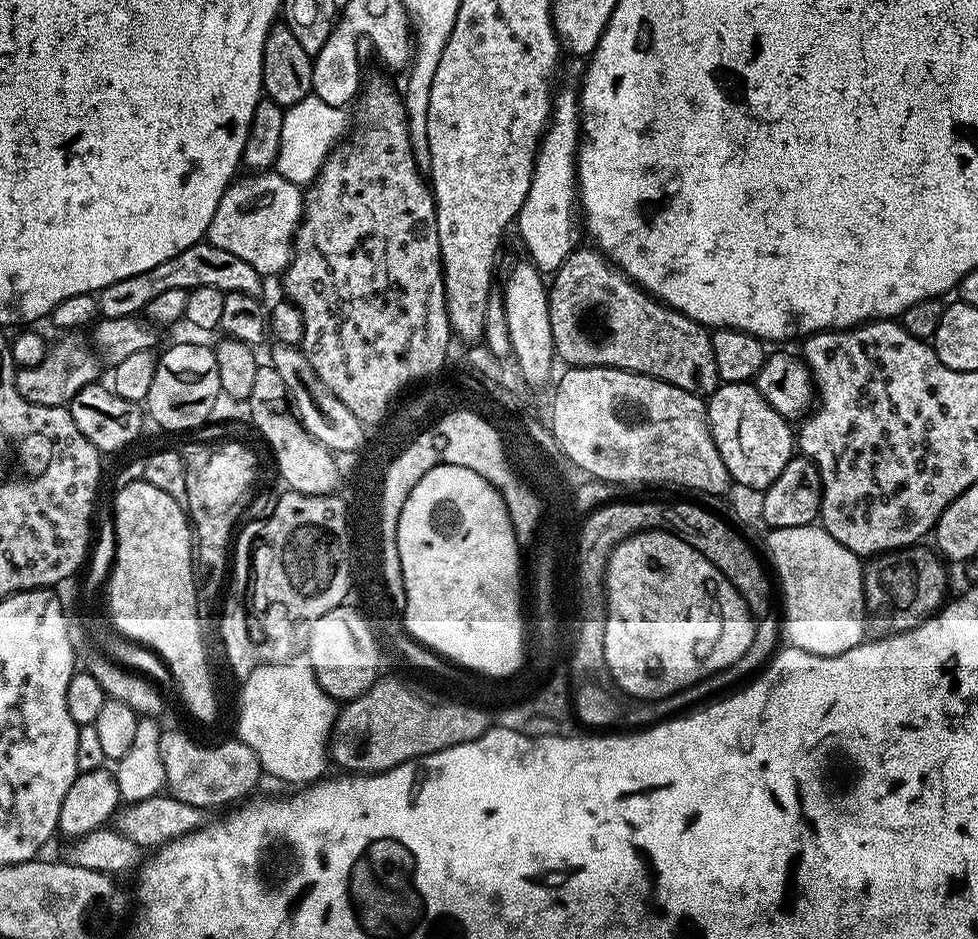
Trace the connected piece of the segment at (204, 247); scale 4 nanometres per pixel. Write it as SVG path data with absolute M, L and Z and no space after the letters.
M206 240L187 247L182 254L159 263L152 270L143 271L130 278L120 279L98 293L98 312L103 319L122 318L141 313L147 304L163 292L174 289L192 291L202 286L214 286L220 292L244 292L248 296L261 297L264 278L248 262L209 244Z

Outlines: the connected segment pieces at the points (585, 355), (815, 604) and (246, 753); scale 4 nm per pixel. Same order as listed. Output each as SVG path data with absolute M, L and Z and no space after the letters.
M577 247L550 280L548 313L556 356L564 359L564 364L573 368L620 368L693 393L715 392L720 375L718 366L714 366L709 329L694 322L689 316L669 308L652 293L644 291L636 281L629 280L628 274L617 268L603 252L592 248Z
M816 524L794 526L793 528L773 528L767 533L768 552L784 591L784 620L782 636L791 647L801 648L819 656L837 656L854 646L863 644L866 639L865 621L861 617L861 601L866 597L864 572L860 569L861 557L856 556L842 542Z
M161 731L161 758L165 764L167 791L174 799L190 806L214 810L250 793L263 777L260 759L243 741L233 738L214 748L191 740L184 732Z

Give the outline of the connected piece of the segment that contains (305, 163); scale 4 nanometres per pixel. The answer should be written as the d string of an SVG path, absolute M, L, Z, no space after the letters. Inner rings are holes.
M315 94L302 98L302 102L287 105L282 122L282 142L274 168L282 178L301 186L311 185L329 153L341 143L340 135L348 124L347 111L335 108Z

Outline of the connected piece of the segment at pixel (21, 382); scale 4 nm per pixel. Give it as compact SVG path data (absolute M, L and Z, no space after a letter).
M64 334L57 344L53 343L49 347L46 358L38 362L38 366L33 368L21 368L16 374L16 385L26 398L35 404L58 408L67 405L69 401L78 394L80 390L88 384L97 383L100 372L101 357L95 347L84 336L80 334Z

